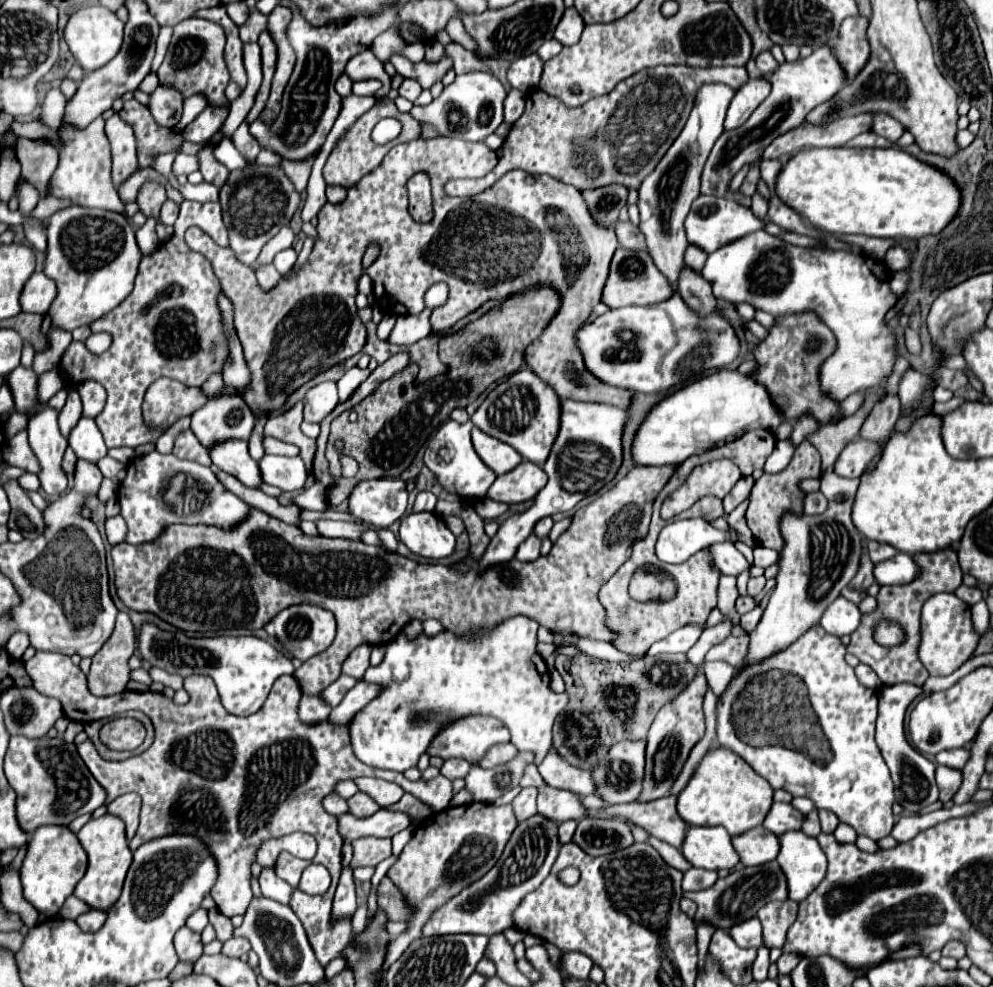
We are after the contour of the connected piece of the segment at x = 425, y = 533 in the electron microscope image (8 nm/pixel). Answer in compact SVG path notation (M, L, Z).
M421 511L421 513L411 513L405 515L401 519L401 527L399 527L399 539L417 555L427 557L427 559L443 559L447 555L451 555L455 551L455 535L447 529L445 521L429 511Z

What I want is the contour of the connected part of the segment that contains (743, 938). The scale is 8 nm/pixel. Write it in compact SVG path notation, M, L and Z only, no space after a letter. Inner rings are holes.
M749 919L747 923L739 923L739 927L733 927L733 931L729 931L729 935L735 939L735 943L739 943L741 947L761 947L763 945L763 937L761 937L761 923L759 919Z

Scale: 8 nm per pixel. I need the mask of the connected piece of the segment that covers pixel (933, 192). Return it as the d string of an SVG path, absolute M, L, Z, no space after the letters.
M823 147L795 153L787 165L783 165L777 195L803 213L817 229L835 235L867 235L883 239L923 239L941 233L961 209L961 189L951 175L943 169L919 161L911 153L899 147L887 149L849 149L849 147Z

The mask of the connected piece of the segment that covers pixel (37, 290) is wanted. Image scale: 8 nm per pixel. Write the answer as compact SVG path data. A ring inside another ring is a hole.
M33 273L23 287L21 307L23 307L23 311L45 315L55 297L57 297L55 281L49 279L45 273Z

